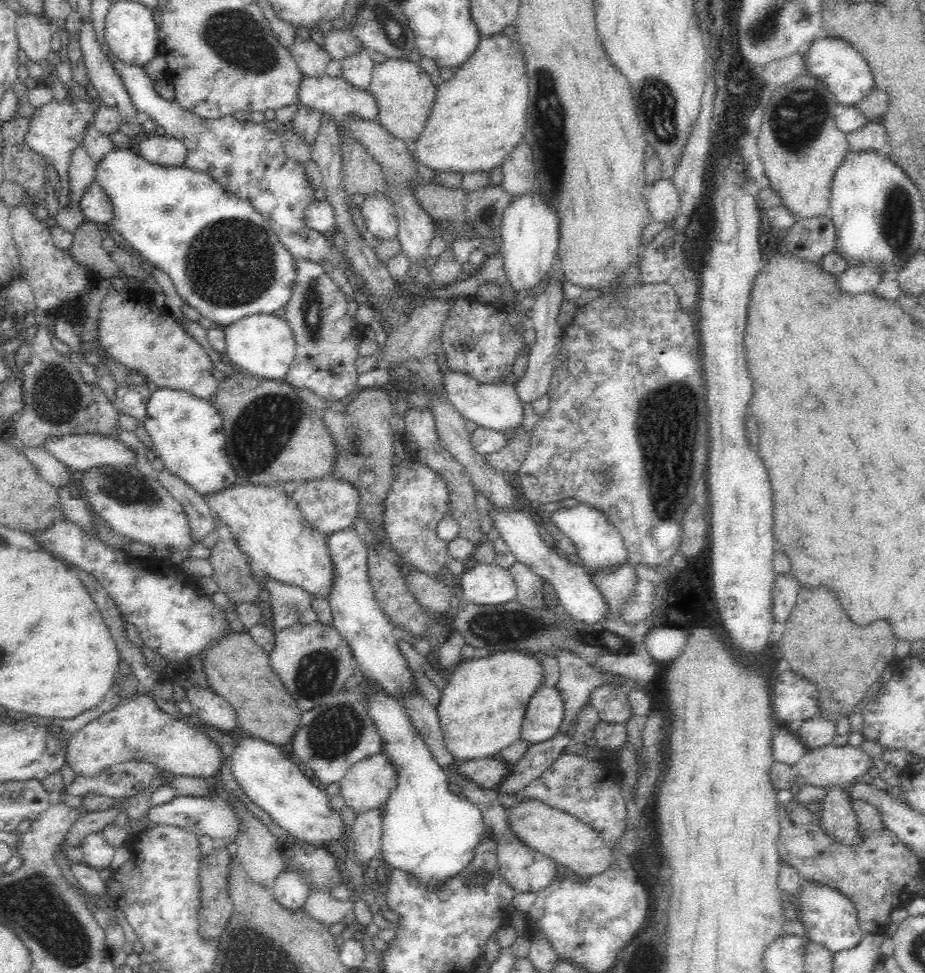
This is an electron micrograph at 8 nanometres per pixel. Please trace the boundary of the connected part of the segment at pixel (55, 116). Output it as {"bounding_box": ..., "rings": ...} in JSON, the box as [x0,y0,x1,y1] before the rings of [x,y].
{"bounding_box":[25,92,102,199],"rings":[[[93,92],[89,101],[82,101],[76,96],[76,100],[72,103],[70,99],[63,102],[52,101],[42,107],[35,108],[34,115],[30,119],[30,128],[28,129],[25,141],[28,148],[34,152],[39,152],[42,156],[49,159],[49,164],[54,166],[59,174],[62,185],[61,196],[64,199],[68,194],[68,164],[74,152],[74,148],[78,144],[82,144],[84,136],[84,128],[93,122],[98,107],[102,106],[101,99]]]}

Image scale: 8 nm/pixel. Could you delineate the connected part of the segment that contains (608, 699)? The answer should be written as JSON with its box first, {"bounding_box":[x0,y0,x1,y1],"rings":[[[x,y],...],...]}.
{"bounding_box":[588,685,633,724],"rings":[[[602,685],[594,688],[588,702],[599,712],[599,717],[604,722],[624,724],[633,714],[626,690],[618,685]]]}

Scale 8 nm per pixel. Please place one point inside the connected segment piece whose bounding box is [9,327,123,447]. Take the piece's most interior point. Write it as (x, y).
(57, 401)

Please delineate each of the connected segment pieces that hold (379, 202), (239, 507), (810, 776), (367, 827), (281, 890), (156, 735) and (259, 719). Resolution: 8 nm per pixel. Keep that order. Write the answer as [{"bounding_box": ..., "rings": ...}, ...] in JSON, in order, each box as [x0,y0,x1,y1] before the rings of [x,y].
[{"bounding_box":[361,193,398,242],"rings":[[[382,193],[365,197],[361,213],[368,232],[381,242],[397,238],[398,219],[392,199]]]},{"bounding_box":[203,481,334,597],"rings":[[[237,481],[203,497],[214,516],[229,528],[239,551],[246,553],[256,573],[300,586],[312,596],[328,597],[334,565],[328,555],[327,535],[307,524],[297,502],[286,495],[283,486]]]},{"bounding_box":[797,744,878,791],"rings":[[[830,744],[811,751],[800,759],[797,773],[804,777],[805,783],[818,786],[821,791],[832,786],[846,788],[878,762],[860,748],[849,745]]]},{"bounding_box":[351,810,382,870],"rings":[[[372,810],[357,816],[354,822],[351,851],[364,870],[372,858],[379,858],[382,836],[382,810]]]},{"bounding_box":[272,869,310,911],"rings":[[[285,869],[274,880],[272,889],[275,899],[284,908],[293,911],[303,908],[310,886],[300,877],[300,874],[294,872],[294,870]]]},{"bounding_box":[68,690,222,781],"rings":[[[138,690],[136,694],[116,697],[116,705],[72,734],[68,734],[68,763],[76,775],[95,776],[107,767],[129,761],[154,764],[174,777],[195,776],[211,781],[220,775],[222,752],[198,728],[163,711],[152,696]]]},{"bounding_box":[200,629,302,747],"rings":[[[232,629],[230,632],[226,632],[222,638],[218,638],[216,642],[212,642],[208,648],[204,648],[202,654],[200,654],[201,665],[206,674],[208,686],[218,696],[230,703],[234,713],[236,713],[236,726],[244,730],[246,735],[250,737],[261,739],[280,747],[292,741],[294,730],[298,726],[302,711],[296,707],[296,701],[290,697],[290,693],[286,691],[286,687],[278,679],[278,675],[272,673],[268,658],[269,652],[258,647],[256,641],[247,631],[238,632]]]}]

